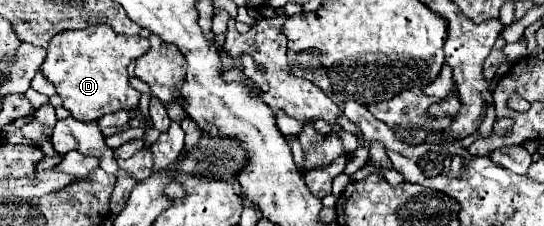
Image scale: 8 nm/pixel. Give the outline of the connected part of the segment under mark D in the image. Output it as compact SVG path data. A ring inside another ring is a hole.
M107 24L67 30L49 42L41 70L45 78L53 82L57 94L63 98L63 108L67 108L75 120L97 122L105 114L139 108L141 94L129 86L127 66L145 54L147 48L147 38L115 34Z

